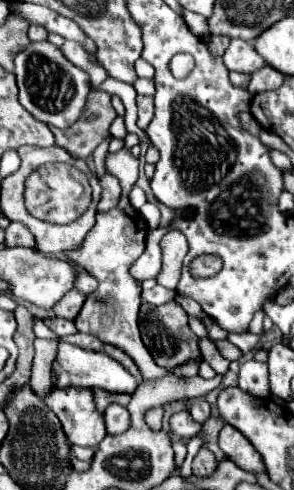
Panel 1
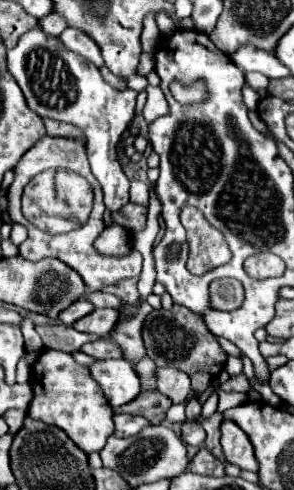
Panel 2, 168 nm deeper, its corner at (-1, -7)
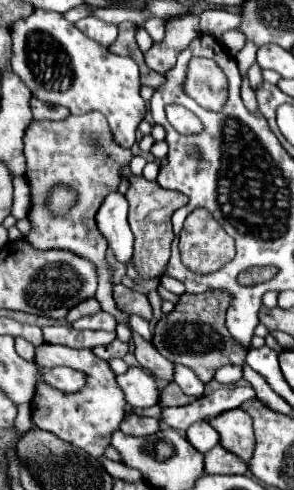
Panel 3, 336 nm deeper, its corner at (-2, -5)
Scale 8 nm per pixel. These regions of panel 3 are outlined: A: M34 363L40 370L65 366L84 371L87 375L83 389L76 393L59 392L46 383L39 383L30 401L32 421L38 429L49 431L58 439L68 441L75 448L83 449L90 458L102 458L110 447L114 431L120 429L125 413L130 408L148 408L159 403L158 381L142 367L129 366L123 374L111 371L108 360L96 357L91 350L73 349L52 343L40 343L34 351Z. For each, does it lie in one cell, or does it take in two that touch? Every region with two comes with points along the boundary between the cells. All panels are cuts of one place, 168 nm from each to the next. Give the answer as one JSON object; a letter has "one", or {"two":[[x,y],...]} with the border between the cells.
{"A":{"two":[[116,374],[114,379],[123,393],[124,401],[129,408]]}}

